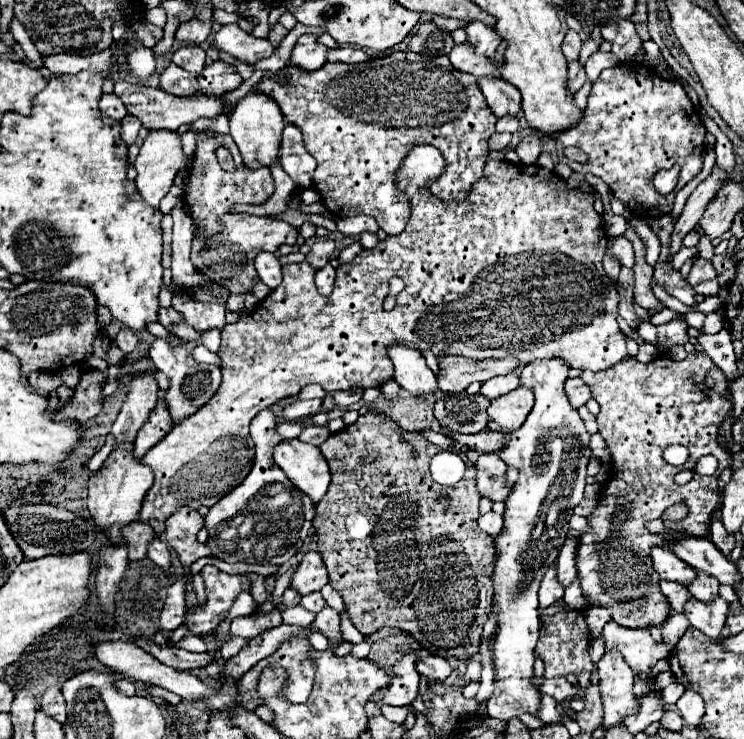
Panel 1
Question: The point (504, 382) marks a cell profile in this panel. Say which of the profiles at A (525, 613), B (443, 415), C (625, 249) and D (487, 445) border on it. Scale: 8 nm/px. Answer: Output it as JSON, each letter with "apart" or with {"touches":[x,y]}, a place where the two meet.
{"A":{"touches":[519,378]},"B":{"touches":[485,396]},"C":"apart","D":"apart"}

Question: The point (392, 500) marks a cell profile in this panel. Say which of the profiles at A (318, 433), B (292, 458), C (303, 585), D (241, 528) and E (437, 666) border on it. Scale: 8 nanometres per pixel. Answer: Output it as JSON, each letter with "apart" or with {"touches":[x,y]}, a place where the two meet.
{"A":{"touches":[325,440]},"B":{"touches":[329,472]},"C":{"touches":[325,565]},"D":{"touches":[315,515]},"E":{"touches":[441,656]}}

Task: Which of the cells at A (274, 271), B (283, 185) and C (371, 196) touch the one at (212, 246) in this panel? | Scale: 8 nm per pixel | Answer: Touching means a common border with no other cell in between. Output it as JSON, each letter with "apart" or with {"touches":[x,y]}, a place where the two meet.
{"A":{"touches":[264,283]},"B":{"touches":[248,214]},"C":"apart"}

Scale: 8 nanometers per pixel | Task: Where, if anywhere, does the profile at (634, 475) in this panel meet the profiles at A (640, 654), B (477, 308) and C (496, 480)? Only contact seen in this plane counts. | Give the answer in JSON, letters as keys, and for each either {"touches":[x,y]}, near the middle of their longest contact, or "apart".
{"A":{"touches":[629,626]},"B":{"touches":[606,368]},"C":"apart"}

